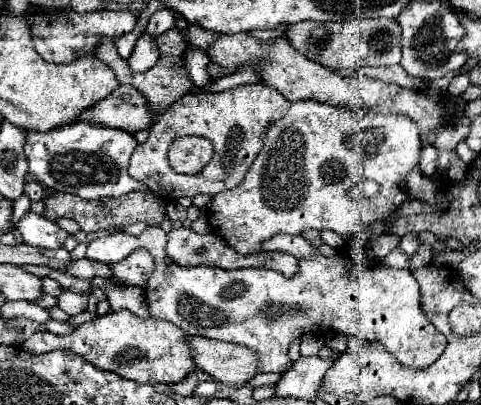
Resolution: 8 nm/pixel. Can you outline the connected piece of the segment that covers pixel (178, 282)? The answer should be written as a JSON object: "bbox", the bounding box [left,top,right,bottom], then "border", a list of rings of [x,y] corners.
{"bbox":[86,219,446,373],"border":[[[390,219],[378,221],[374,225],[364,225],[358,235],[348,239],[348,247],[344,251],[338,251],[334,257],[316,255],[310,259],[300,259],[298,273],[294,277],[284,277],[278,271],[272,269],[218,269],[218,267],[184,267],[174,263],[166,253],[166,231],[160,227],[148,227],[140,235],[130,233],[110,233],[102,235],[88,243],[86,259],[100,261],[100,263],[118,263],[126,259],[134,249],[142,247],[150,251],[154,257],[154,273],[148,279],[146,285],[146,299],[150,307],[150,315],[156,319],[170,321],[178,325],[188,335],[200,335],[206,339],[218,339],[218,341],[232,341],[244,347],[250,347],[258,353],[258,373],[284,373],[292,361],[288,359],[288,345],[304,335],[304,333],[346,333],[354,335],[358,339],[378,341],[382,343],[402,365],[412,369],[426,369],[430,367],[444,351],[446,337],[430,325],[424,311],[420,309],[420,289],[418,281],[412,277],[408,269],[388,269],[383,267],[381,260],[369,258],[365,253],[368,239],[388,233]]]}

